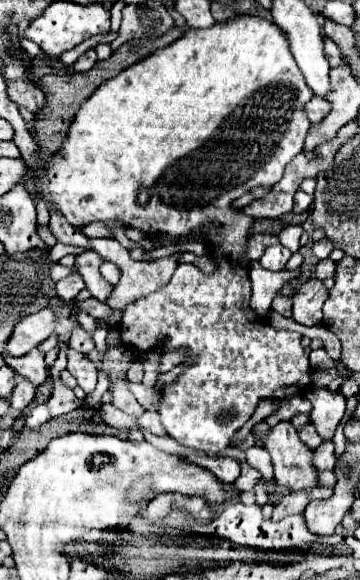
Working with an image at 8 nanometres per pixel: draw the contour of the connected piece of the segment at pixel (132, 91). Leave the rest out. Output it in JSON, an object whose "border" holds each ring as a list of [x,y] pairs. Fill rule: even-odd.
{"border":[[[236,16],[236,20],[228,20],[228,24],[220,24],[216,22],[212,28],[202,28],[202,30],[188,30],[182,38],[178,38],[176,42],[172,42],[166,48],[156,50],[154,54],[150,54],[148,58],[132,64],[130,68],[122,70],[118,76],[110,78],[108,82],[104,82],[90,98],[88,102],[84,102],[78,110],[78,116],[74,118],[68,136],[62,142],[62,148],[46,162],[48,174],[44,176],[44,180],[36,182],[36,190],[38,196],[42,196],[48,204],[54,202],[54,206],[68,218],[68,222],[76,228],[88,224],[88,222],[108,222],[108,220],[120,220],[124,226],[132,226],[138,228],[142,232],[166,232],[170,236],[186,236],[196,232],[203,232],[210,238],[213,245],[212,253],[216,262],[218,262],[218,270],[212,276],[202,274],[194,264],[181,263],[172,274],[172,280],[166,288],[152,292],[140,300],[136,300],[134,304],[126,306],[124,310],[124,318],[122,318],[122,332],[120,338],[128,348],[136,348],[138,352],[146,352],[146,350],[156,350],[156,352],[166,352],[166,350],[176,350],[176,348],[186,348],[188,354],[194,360],[194,366],[190,366],[188,370],[184,370],[180,374],[180,378],[162,390],[162,404],[160,404],[160,416],[162,416],[162,426],[166,428],[166,432],[178,440],[184,446],[190,448],[198,448],[210,454],[218,454],[222,452],[232,434],[254,414],[258,402],[262,398],[276,398],[276,400],[284,400],[293,396],[304,394],[309,387],[312,386],[312,367],[309,356],[302,350],[300,346],[300,334],[288,330],[274,330],[269,321],[269,314],[258,316],[250,307],[250,278],[249,278],[249,261],[245,258],[246,240],[248,240],[248,228],[252,224],[252,218],[244,216],[240,210],[230,208],[232,200],[244,196],[250,188],[254,186],[272,186],[276,184],[282,174],[284,174],[284,166],[302,152],[304,148],[304,138],[308,134],[310,128],[310,120],[304,112],[306,102],[314,96],[314,92],[308,88],[300,68],[296,66],[296,60],[288,48],[288,38],[284,36],[284,32],[280,32],[280,28],[276,28],[274,22],[264,20],[260,16]],[[210,225],[215,225],[215,231],[206,231]]]}

